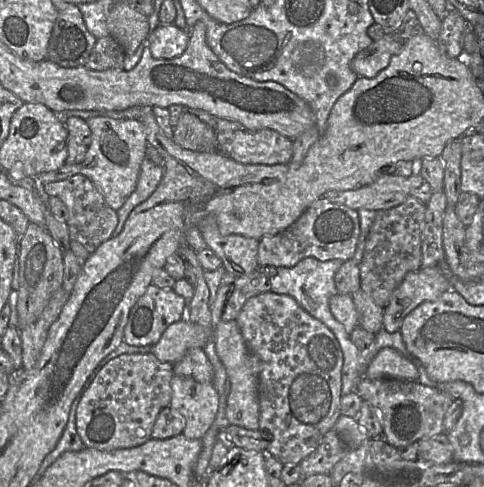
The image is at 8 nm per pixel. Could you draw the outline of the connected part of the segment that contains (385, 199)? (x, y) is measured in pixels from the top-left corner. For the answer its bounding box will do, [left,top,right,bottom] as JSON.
[323,174,424,211]

